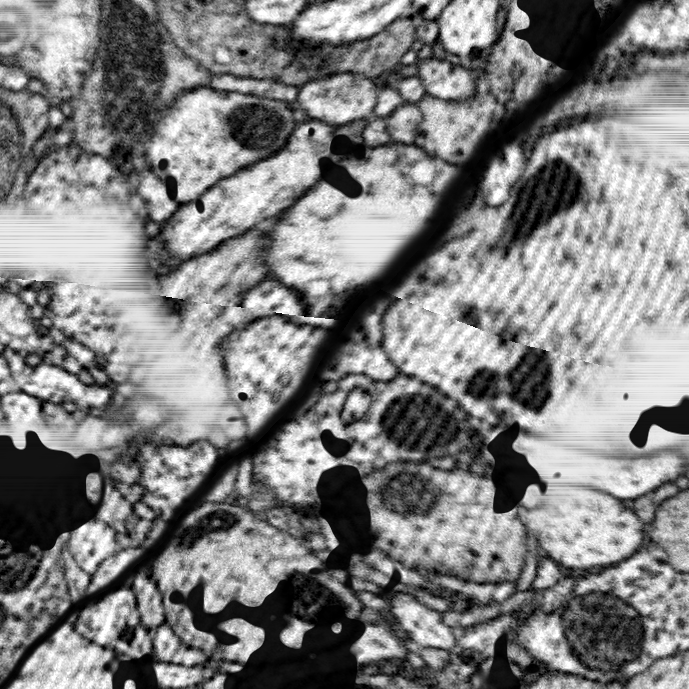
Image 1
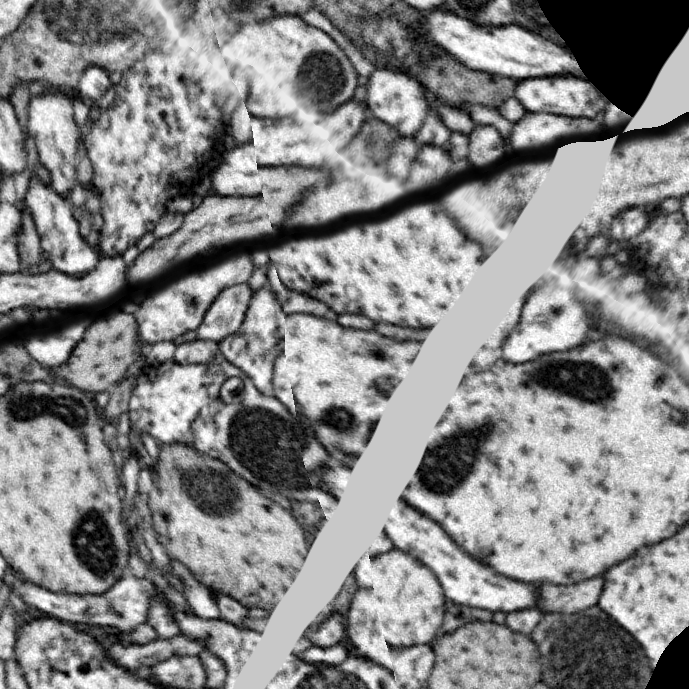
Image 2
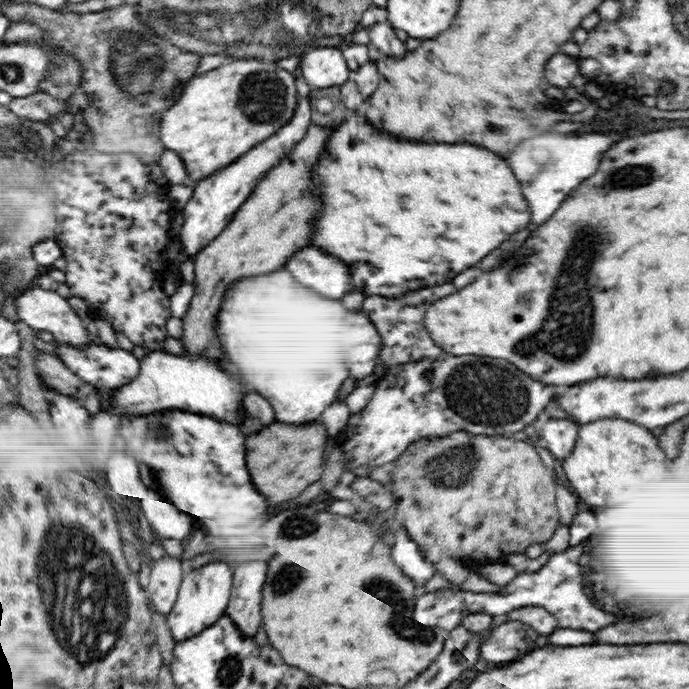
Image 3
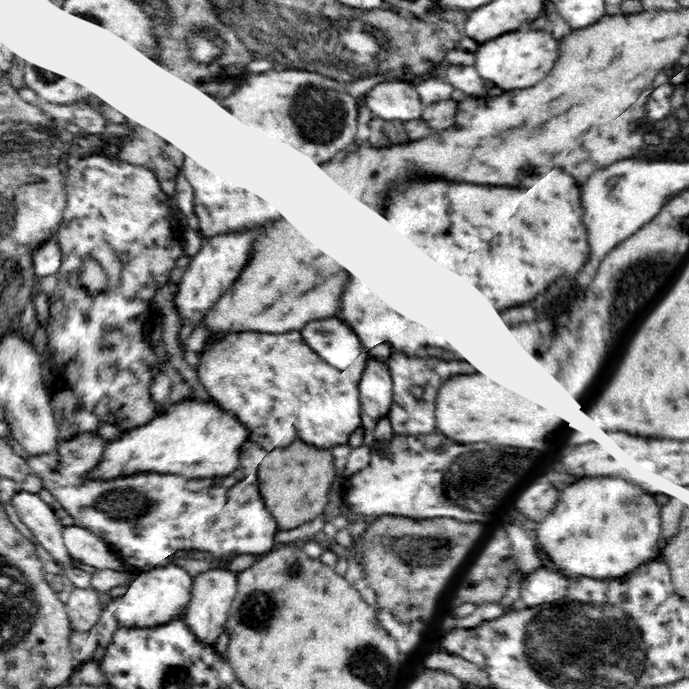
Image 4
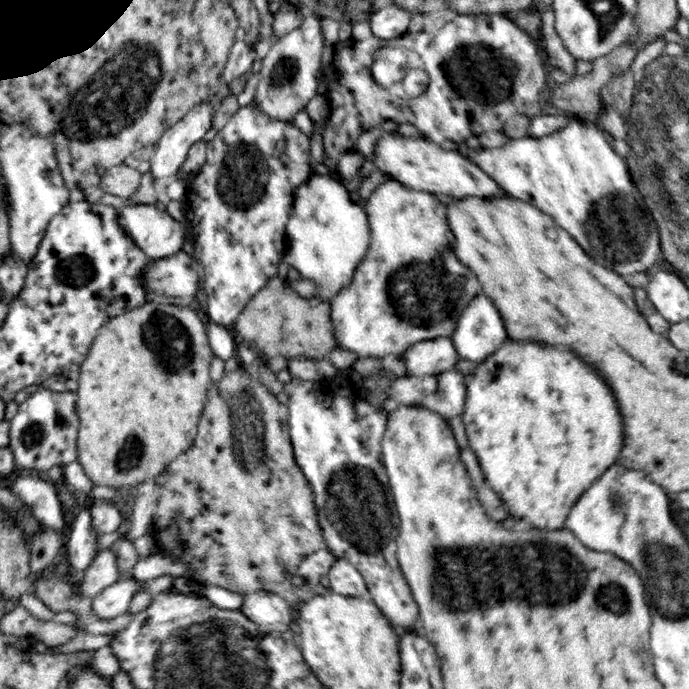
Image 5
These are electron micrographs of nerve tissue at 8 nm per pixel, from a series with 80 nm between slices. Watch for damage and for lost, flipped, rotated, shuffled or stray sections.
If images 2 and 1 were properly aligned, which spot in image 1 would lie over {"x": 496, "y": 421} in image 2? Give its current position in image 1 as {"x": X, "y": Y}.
{"x": 523, "y": 286}

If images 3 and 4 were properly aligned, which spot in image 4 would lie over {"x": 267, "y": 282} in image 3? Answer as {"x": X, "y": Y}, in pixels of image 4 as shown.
{"x": 274, "y": 340}

